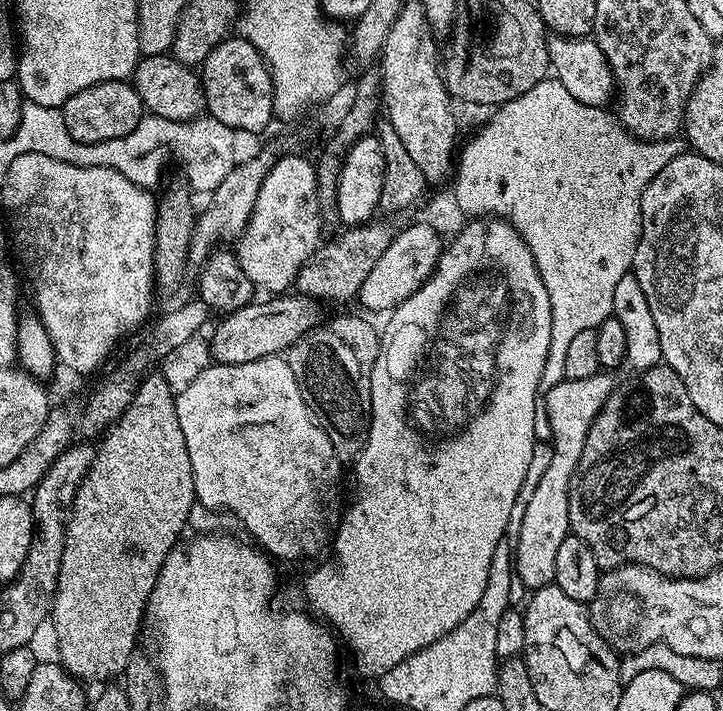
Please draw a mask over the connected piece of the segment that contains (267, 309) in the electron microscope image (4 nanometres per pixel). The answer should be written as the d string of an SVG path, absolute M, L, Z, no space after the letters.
M276 294L271 298L264 298L259 302L253 302L242 306L238 310L227 313L224 320L210 335L211 359L218 364L241 364L242 362L254 362L258 358L267 356L278 356L287 353L288 348L304 337L307 332L312 331L321 323L320 316L321 301L312 299L311 296L301 296L299 294Z

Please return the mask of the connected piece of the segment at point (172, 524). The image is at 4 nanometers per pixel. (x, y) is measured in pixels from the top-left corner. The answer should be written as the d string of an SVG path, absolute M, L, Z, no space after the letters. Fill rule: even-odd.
M160 370L149 371L136 387L136 393L130 406L126 406L126 410L116 419L116 423L103 433L103 436L105 435L104 441L98 444L94 462L90 466L82 486L78 486L76 497L70 509L68 525L64 527L62 566L58 570L58 586L50 613L50 628L52 624L52 632L56 635L56 644L60 647L59 663L63 664L64 669L81 682L87 682L87 680L108 682L111 681L108 680L111 676L119 677L123 673L126 662L130 662L132 653L137 651L136 635L140 632L140 623L143 625L146 620L146 605L152 588L156 585L156 574L163 566L164 559L172 553L172 549L181 539L180 531L183 530L184 523L187 522L188 515L192 512L192 507L197 507L198 504L194 490L194 474L190 466L190 453L186 451L186 438L182 438L182 426L178 423L177 393L172 392L170 386L167 385L166 378L160 380L162 376Z

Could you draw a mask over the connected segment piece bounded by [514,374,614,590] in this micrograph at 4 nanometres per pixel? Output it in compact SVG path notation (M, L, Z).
M597 374L590 378L563 380L558 386L547 389L542 404L548 407L548 428L552 431L550 441L553 458L550 466L543 471L538 486L535 487L526 514L522 517L521 533L514 547L514 576L528 587L528 590L544 588L556 579L554 561L558 559L558 546L570 535L568 515L570 498L568 487L576 472L578 458L582 458L582 446L586 446L586 434L596 415L602 410L608 395L612 393L614 381L611 375Z

